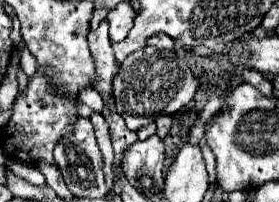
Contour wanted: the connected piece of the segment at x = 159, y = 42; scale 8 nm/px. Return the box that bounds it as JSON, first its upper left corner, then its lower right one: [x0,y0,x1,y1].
[146,34,174,50]

